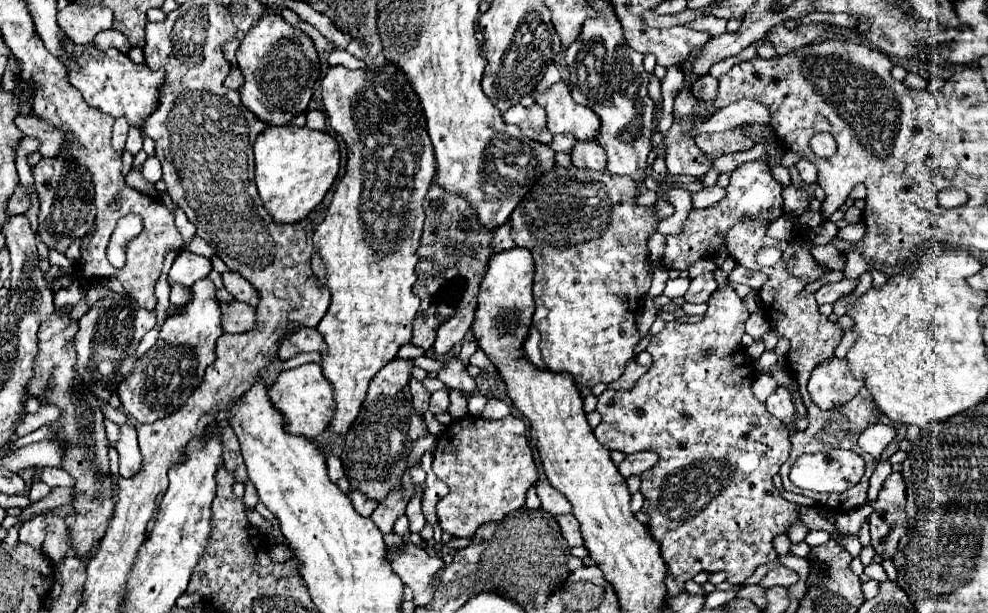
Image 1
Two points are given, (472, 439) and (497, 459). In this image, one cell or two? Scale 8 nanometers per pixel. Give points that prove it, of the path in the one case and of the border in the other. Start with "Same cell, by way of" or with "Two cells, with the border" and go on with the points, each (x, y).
Same cell, by way of (487, 446)

